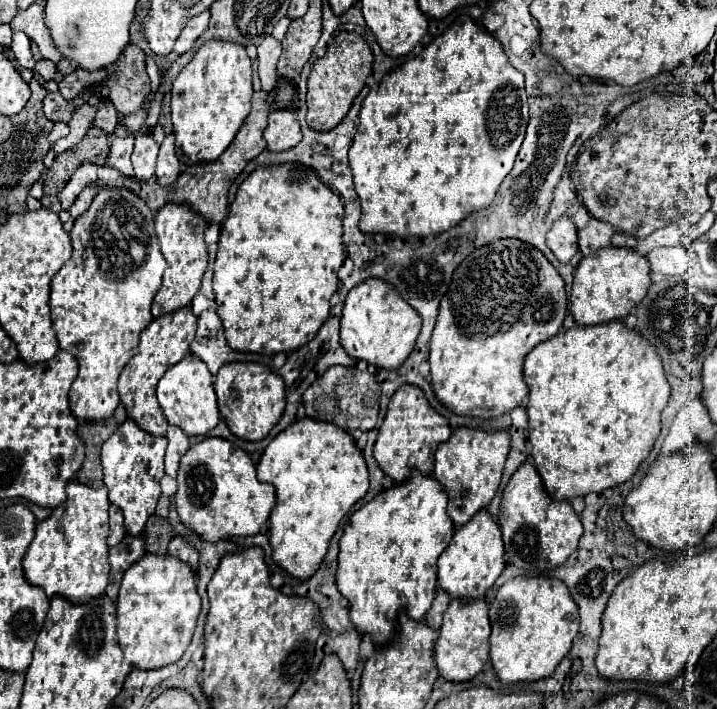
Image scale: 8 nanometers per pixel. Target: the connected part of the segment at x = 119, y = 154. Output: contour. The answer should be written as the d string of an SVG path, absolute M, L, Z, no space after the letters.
M118 124L112 136L112 146L110 146L110 156L108 156L108 164L116 170L120 170L124 176L134 176L132 172L132 156L134 150L134 132L128 130L126 126Z

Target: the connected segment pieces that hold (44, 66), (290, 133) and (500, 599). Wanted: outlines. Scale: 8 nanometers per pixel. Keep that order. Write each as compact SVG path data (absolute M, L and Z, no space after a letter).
M38 60L34 66L34 74L40 74L44 80L52 80L56 74L56 64L50 60Z
M274 110L268 118L268 126L264 130L264 140L270 150L282 152L296 146L302 140L300 124L294 118L292 110Z
M516 576L498 588L496 598L490 604L490 624L492 624L490 660L494 664L494 670L498 672L498 678L506 684L522 680L532 682L550 676L562 662L562 658L570 652L572 640L578 634L580 614L576 602L572 600L562 580L548 576Z

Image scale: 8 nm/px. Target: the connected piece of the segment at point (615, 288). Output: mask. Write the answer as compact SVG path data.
M600 248L598 252L584 256L576 266L570 294L572 316L578 326L624 320L628 312L646 296L650 284L650 262L646 256L632 248Z

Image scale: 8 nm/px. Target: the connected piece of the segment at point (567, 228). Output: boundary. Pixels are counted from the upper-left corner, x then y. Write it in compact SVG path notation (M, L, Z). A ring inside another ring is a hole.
M560 216L554 220L546 242L560 262L570 262L570 258L578 252L578 228L568 216Z

